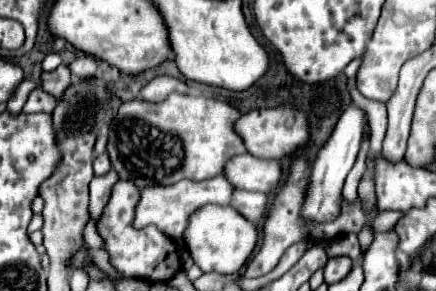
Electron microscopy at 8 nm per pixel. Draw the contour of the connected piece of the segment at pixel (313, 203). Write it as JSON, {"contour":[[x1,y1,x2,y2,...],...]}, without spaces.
{"contour":[[354,104,348,106,344,110,344,114,340,116,340,120,336,122,330,138,320,148,316,162,314,162,314,168,312,168,310,186,308,186,308,194,306,194,306,202,304,202,304,218,306,220,324,222,324,220,332,220,340,212,342,186,344,186,344,180,346,180,350,168,356,162,356,156,360,150,360,140,364,134,364,126,366,126,366,112]]}

